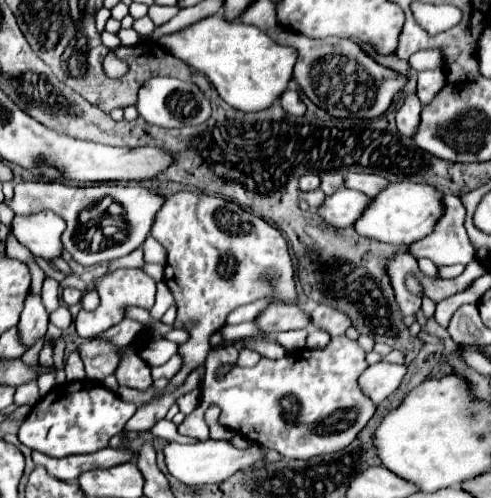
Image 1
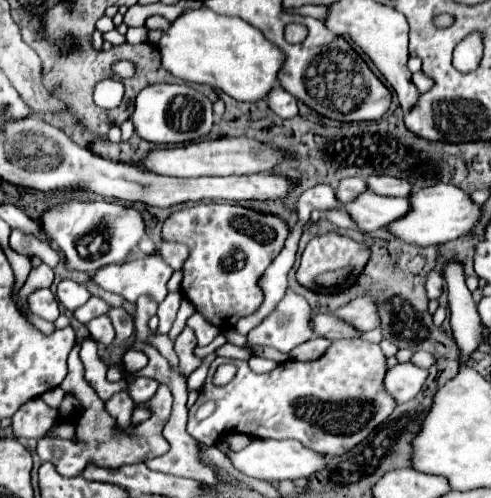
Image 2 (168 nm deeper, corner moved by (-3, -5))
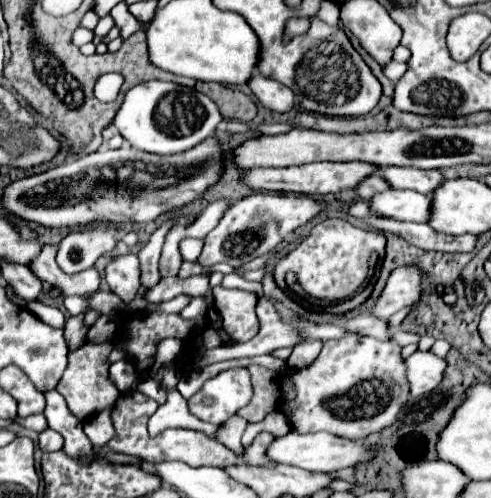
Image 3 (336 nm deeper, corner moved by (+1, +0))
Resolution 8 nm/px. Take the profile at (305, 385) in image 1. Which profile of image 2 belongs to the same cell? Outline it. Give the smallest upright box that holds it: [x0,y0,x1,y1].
[186,338,396,458]

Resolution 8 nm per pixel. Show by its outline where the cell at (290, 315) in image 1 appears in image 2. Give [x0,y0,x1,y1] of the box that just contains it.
[312,314,360,340]

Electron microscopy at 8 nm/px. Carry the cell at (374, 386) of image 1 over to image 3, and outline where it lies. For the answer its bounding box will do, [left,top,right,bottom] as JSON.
[406,351,446,397]

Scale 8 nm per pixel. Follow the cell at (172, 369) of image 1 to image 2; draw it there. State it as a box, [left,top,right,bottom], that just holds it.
[38,346,173,478]

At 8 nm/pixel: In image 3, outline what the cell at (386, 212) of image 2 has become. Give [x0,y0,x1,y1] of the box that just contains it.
[370,189,432,223]

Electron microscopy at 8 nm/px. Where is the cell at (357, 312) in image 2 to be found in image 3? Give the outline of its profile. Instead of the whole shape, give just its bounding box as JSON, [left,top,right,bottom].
[372,265,424,317]

